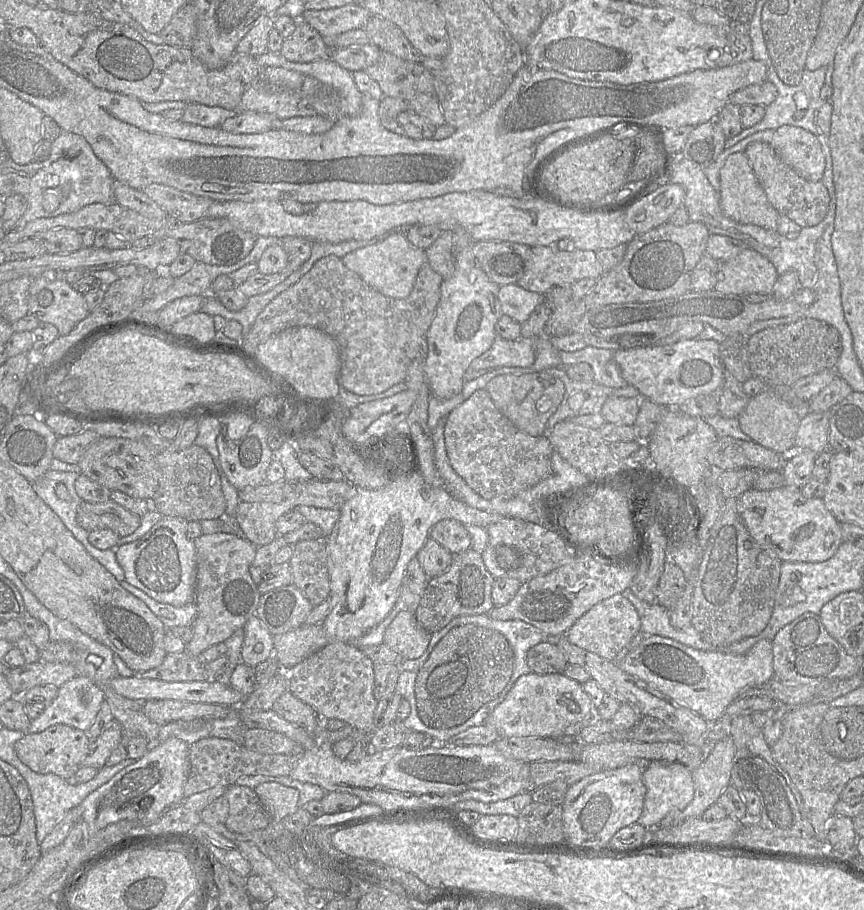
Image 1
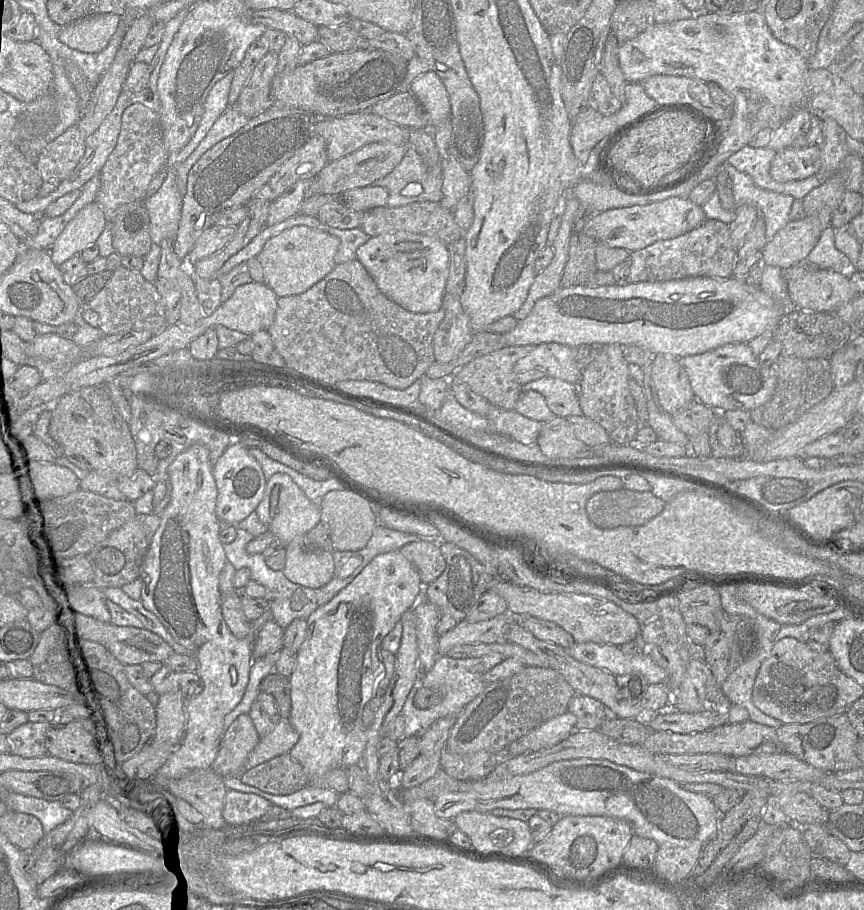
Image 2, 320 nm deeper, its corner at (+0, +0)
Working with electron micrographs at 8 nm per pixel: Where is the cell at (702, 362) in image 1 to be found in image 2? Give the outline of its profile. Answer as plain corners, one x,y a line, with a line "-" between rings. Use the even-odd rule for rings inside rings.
731,343
702,354
684,356
679,363
686,371
695,399
715,411
751,411
773,396
777,380
769,367
762,366
747,343

